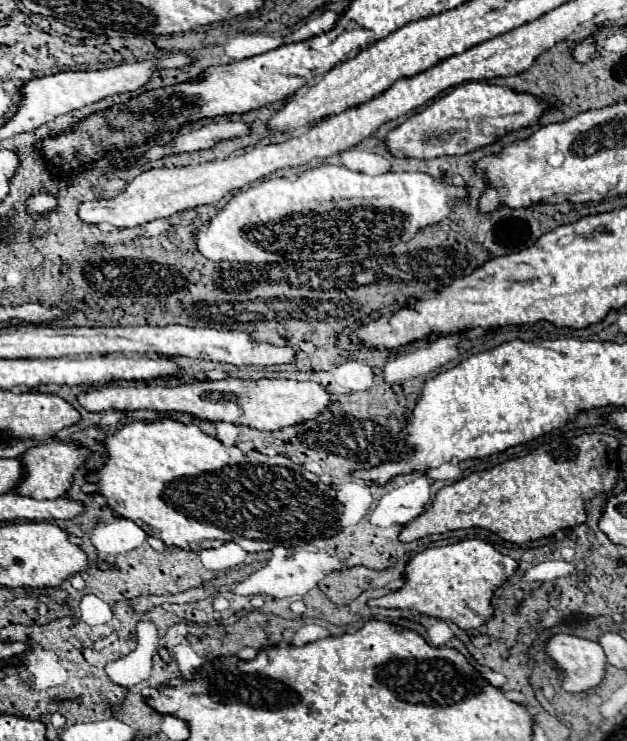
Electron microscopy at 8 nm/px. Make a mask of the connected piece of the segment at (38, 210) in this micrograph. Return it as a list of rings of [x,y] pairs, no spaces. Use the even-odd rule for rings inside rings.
[[[38,194],[38,196],[30,198],[30,200],[26,202],[26,206],[28,206],[30,212],[42,216],[44,212],[50,212],[50,210],[56,208],[56,198],[54,198],[54,196],[48,196],[48,194]]]

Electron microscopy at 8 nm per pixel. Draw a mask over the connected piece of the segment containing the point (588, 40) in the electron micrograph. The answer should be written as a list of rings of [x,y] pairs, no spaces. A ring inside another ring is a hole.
[[[592,32],[592,34],[588,34],[586,38],[582,38],[582,40],[576,42],[576,46],[570,50],[572,60],[584,64],[584,62],[590,62],[590,60],[594,60],[594,58],[600,56],[598,44],[596,44],[596,38],[594,38],[594,36],[596,36],[596,32]]]

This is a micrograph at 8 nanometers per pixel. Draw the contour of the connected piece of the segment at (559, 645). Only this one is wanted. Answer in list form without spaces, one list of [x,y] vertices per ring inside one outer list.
[[[556,634],[548,640],[546,652],[564,672],[566,692],[584,692],[602,684],[608,660],[598,642]]]

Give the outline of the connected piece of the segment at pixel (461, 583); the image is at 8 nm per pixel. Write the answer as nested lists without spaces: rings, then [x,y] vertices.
[[[462,540],[444,548],[428,548],[406,564],[406,584],[384,598],[370,600],[370,606],[382,608],[410,608],[420,614],[450,620],[464,630],[472,630],[488,622],[494,614],[494,592],[514,576],[518,562],[500,554],[484,540]]]

